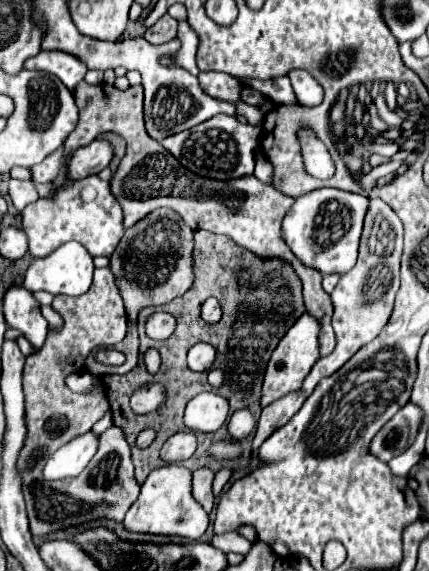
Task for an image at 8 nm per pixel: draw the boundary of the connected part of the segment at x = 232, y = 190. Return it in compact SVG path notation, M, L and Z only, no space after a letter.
M81 82L75 90L75 102L79 108L79 124L75 132L69 134L65 140L67 152L77 150L77 142L85 144L85 140L95 140L97 130L111 130L121 134L127 140L127 156L119 164L113 180L111 190L115 192L115 198L123 206L125 212L125 228L139 222L143 216L153 212L155 208L171 208L179 212L187 226L193 230L209 230L213 234L225 234L231 236L235 242L239 242L243 248L255 252L263 258L283 258L289 260L299 272L299 278L303 282L303 296L305 296L305 308L321 322L321 356L327 356L335 348L335 332L331 328L333 318L333 302L331 296L323 290L321 280L323 274L315 268L307 268L287 246L281 234L281 222L295 202L291 196L281 194L271 184L265 184L261 180L255 180L255 176L241 176L233 180L215 180L205 178L195 172L189 172L183 168L183 164L171 156L157 140L153 140L145 130L143 120L143 88L141 86L129 86L129 90L119 90L109 84L97 84L91 86L87 82Z

